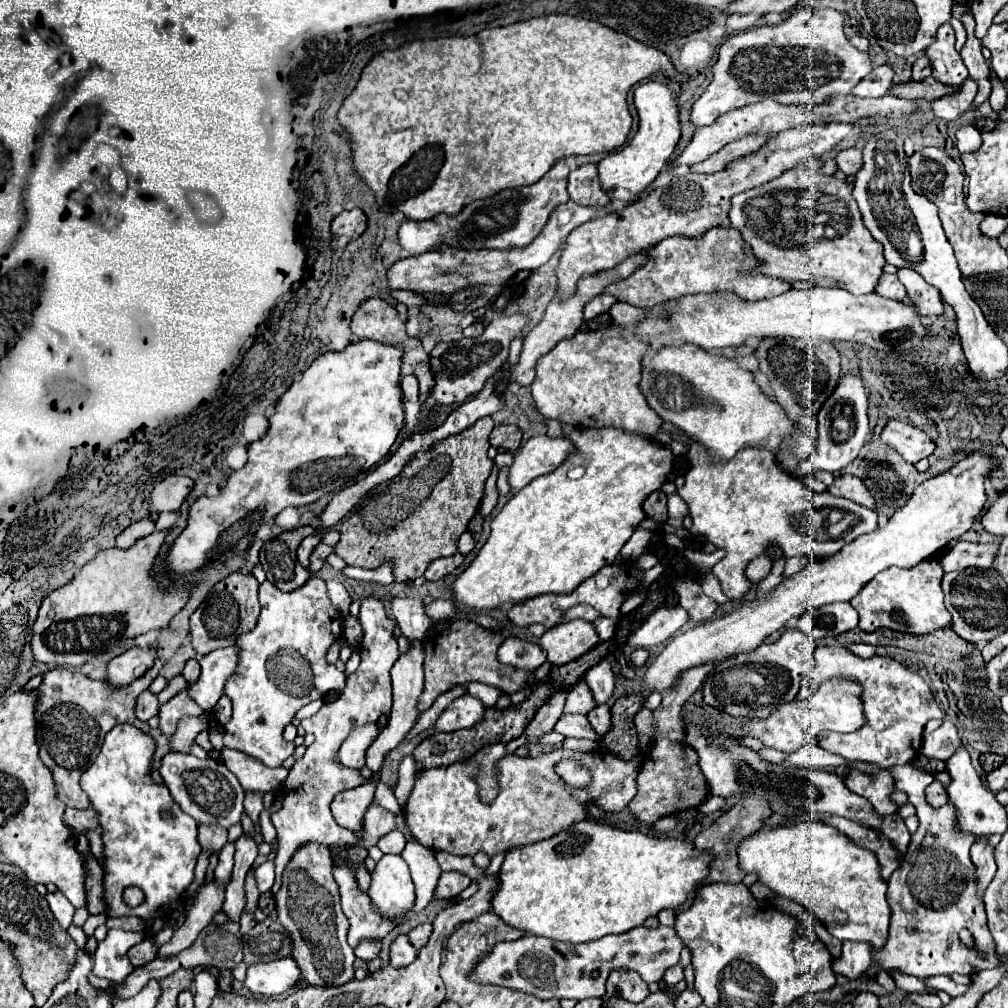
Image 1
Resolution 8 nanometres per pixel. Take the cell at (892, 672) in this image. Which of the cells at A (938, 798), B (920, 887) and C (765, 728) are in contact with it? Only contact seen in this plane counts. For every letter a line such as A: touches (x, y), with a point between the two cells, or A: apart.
A: apart
B: touches (898, 764)
C: touches (859, 699)

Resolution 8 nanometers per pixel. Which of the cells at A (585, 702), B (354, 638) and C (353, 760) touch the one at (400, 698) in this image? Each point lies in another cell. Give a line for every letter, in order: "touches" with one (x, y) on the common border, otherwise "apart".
A: apart
B: apart
C: touches (369, 746)

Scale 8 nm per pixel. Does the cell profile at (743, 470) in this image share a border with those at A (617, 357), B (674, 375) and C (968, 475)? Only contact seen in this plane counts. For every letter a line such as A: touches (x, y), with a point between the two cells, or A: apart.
A: touches (679, 442)
B: touches (740, 450)
C: touches (844, 545)

